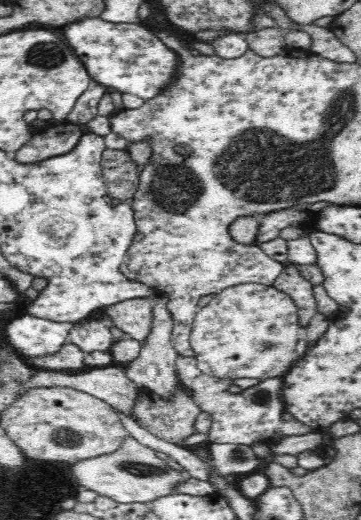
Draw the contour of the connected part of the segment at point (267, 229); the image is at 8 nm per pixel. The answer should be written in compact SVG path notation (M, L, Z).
M281 209L267 213L259 218L260 225L255 244L259 245L262 242L277 238L284 228L305 225L305 221L313 216L311 212L304 209Z

